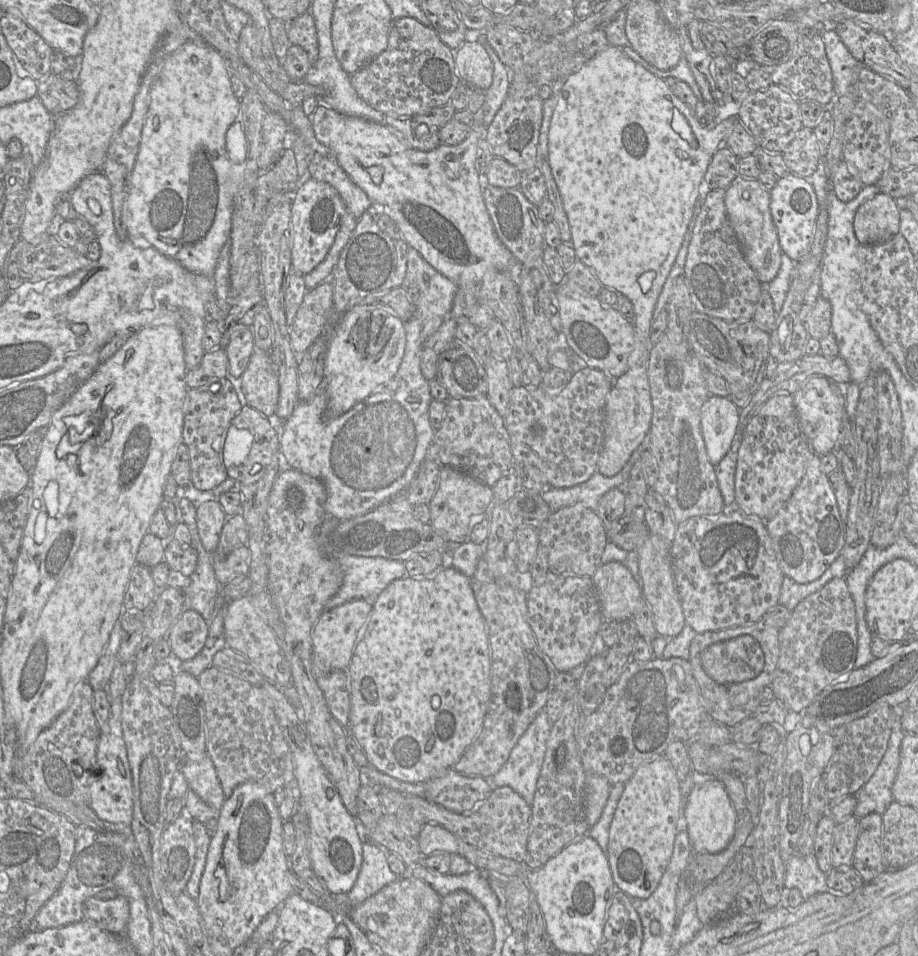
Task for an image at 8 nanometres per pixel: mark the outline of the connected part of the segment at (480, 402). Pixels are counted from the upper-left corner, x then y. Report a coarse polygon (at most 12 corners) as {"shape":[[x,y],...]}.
{"shape":[[486,395],[449,397],[425,459],[493,487],[513,461]]}

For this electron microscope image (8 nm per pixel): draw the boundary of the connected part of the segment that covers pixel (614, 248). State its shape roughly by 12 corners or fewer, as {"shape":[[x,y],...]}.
{"shape":[[609,45],[549,162],[578,260],[634,308],[597,471],[650,430],[653,311],[737,115]]}

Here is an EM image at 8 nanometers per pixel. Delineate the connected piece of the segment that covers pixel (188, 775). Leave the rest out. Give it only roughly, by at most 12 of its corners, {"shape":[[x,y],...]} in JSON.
{"shape":[[209,755],[179,767],[189,788],[219,811],[226,800]]}

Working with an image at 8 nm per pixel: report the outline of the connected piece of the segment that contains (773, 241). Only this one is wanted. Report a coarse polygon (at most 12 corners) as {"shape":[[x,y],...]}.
{"shape":[[737,176],[725,207],[761,283],[781,267],[770,192]]}

